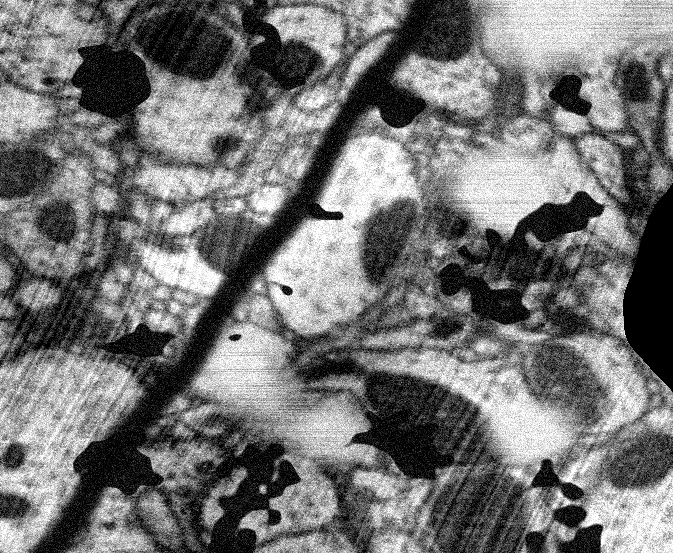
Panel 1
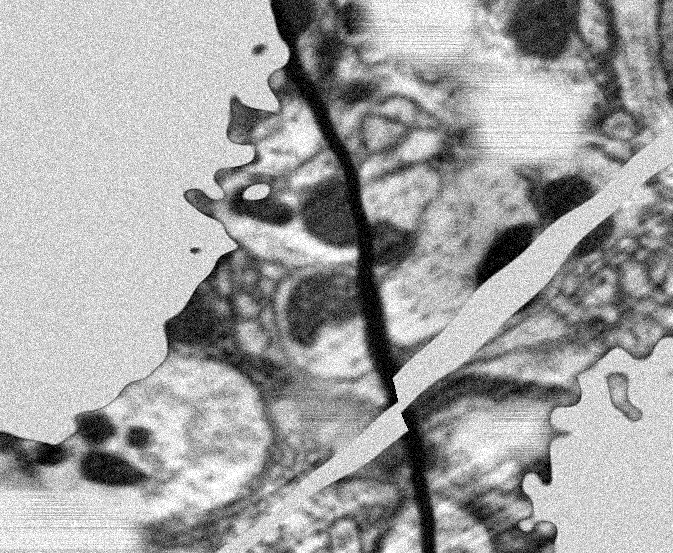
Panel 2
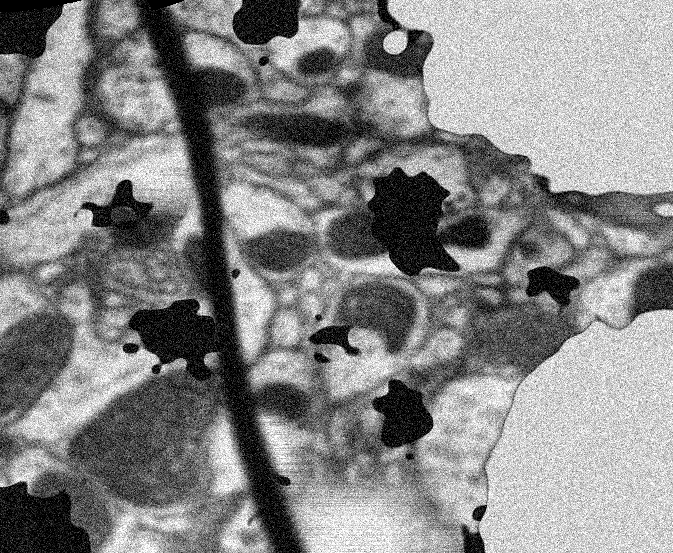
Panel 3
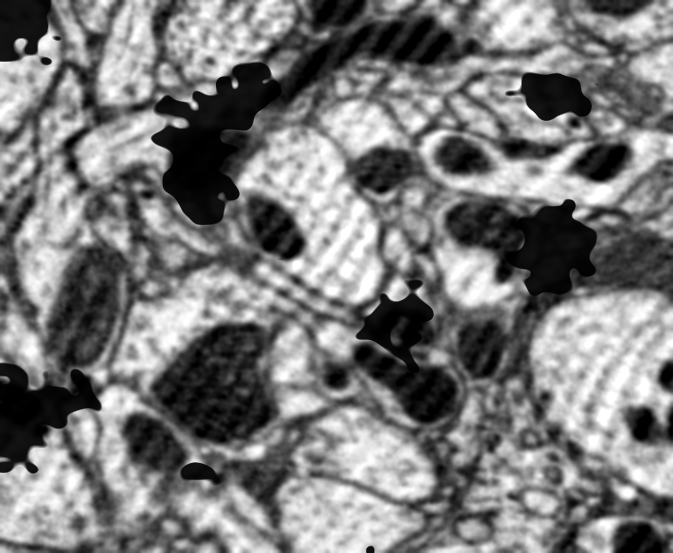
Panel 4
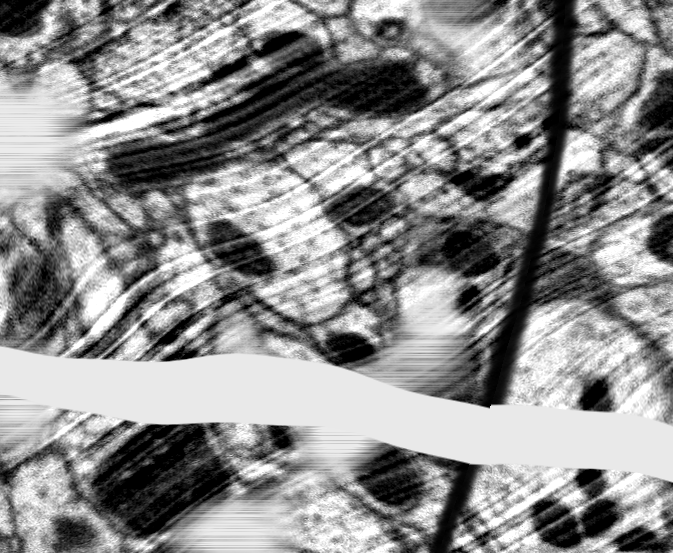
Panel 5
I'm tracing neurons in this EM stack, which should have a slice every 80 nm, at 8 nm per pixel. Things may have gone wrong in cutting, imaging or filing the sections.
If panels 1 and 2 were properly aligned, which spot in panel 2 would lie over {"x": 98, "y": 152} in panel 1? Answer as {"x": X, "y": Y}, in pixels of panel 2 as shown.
{"x": 242, "y": 114}

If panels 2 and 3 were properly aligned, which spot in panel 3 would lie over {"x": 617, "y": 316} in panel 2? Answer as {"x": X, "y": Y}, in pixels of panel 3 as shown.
{"x": 110, "y": 303}

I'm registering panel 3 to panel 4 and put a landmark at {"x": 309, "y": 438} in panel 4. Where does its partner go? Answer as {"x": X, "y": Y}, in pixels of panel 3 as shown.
{"x": 247, "y": 512}

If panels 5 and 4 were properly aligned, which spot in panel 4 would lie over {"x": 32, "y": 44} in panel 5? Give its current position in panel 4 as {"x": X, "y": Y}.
{"x": 108, "y": 3}

